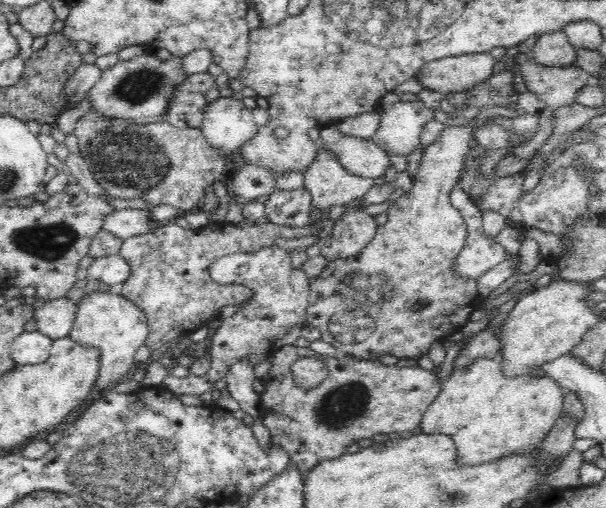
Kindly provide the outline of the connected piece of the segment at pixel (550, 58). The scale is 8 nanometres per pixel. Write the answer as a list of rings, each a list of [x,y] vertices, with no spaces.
[[[563,31],[542,35],[532,50],[535,62],[547,67],[575,65],[577,59],[577,50]]]

